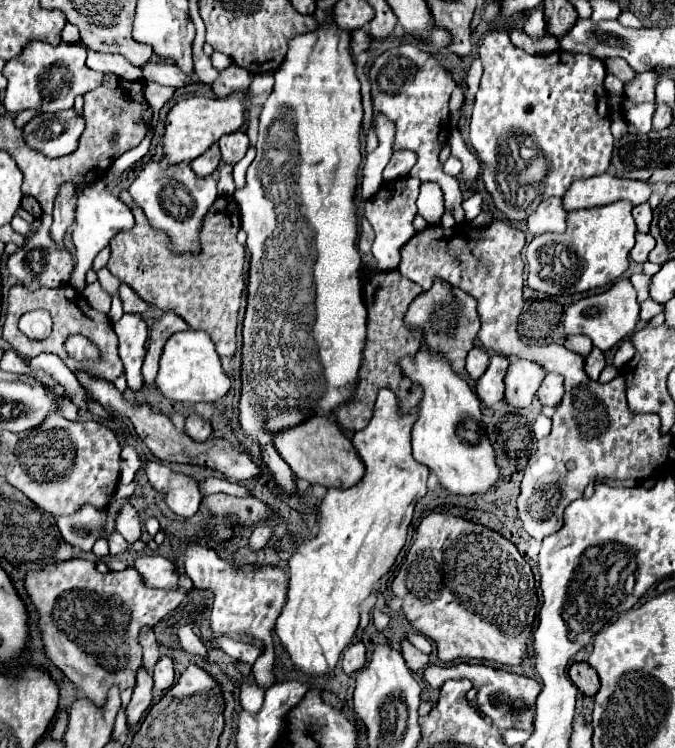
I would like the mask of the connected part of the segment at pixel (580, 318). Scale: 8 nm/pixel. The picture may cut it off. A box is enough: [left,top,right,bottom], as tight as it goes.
[563,278,639,352]

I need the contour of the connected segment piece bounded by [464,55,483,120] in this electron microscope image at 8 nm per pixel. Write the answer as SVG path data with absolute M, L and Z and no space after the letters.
M478 55L475 56L475 60L471 64L468 75L466 78L466 85L468 90L466 92L466 99L465 99L465 109L464 114L466 118L471 118L472 108L475 101L475 95L479 88L480 79L483 73L483 67L481 60Z

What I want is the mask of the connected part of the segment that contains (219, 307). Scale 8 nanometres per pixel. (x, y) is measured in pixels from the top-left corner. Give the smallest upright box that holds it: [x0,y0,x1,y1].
[107,190,245,358]

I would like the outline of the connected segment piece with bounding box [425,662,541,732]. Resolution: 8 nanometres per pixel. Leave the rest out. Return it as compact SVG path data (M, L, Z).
M457 664L457 666L429 666L425 668L425 680L433 688L441 688L445 680L461 680L467 678L471 680L473 688L477 688L477 708L481 710L483 716L487 716L499 730L507 728L521 728L531 732L533 730L533 704L537 700L537 692L541 686L525 676L507 672L507 670L497 670L489 668L485 664Z

